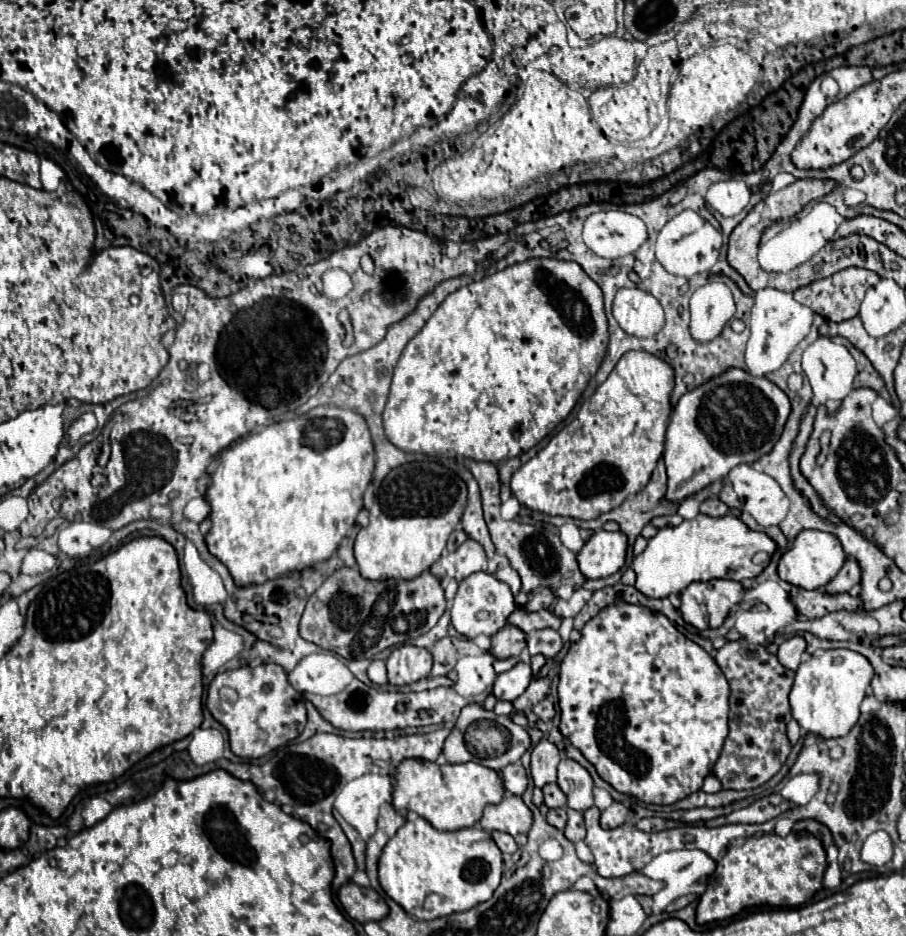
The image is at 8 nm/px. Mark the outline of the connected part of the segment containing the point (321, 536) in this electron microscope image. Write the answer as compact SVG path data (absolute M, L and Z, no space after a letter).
M315 407L311 411L307 411L305 415L299 415L291 421L279 421L279 423L271 423L267 427L261 427L253 433L249 433L241 443L237 443L235 447L231 447L229 451L225 451L221 455L221 463L217 465L217 469L211 473L211 485L207 487L207 501L211 505L211 513L209 519L213 521L211 531L207 533L205 541L209 551L227 565L231 577L235 579L237 585L251 585L251 583L265 583L267 579L273 577L281 577L285 573L291 573L295 569L305 569L305 567L313 567L319 561L325 561L333 555L333 551L337 549L339 541L351 531L351 527L355 525L355 517L357 513L363 509L363 493L367 489L367 485L371 483L373 477L373 469L375 469L375 453L373 453L373 443L371 443L371 435L369 435L369 427L365 425L365 419L353 411L353 409L341 409L341 407Z

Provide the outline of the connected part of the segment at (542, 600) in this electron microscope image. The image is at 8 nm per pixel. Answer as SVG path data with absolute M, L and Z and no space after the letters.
M539 589L539 591L531 593L531 599L529 599L529 603L525 605L525 609L527 609L527 611L549 609L553 601L555 601L555 593L553 593L553 589Z

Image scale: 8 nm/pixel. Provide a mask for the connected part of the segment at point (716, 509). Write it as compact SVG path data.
M717 497L705 499L705 501L701 503L701 513L711 515L711 517L721 517L721 515L727 515L727 511L729 511L729 507L727 507L721 499L717 499Z

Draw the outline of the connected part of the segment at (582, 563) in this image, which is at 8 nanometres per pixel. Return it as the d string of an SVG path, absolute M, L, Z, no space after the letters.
M599 529L587 543L585 547L579 551L577 561L579 561L579 569L587 579L601 579L601 577L609 577L613 573L617 573L623 565L625 565L625 557L627 557L627 537L621 531L609 533L605 529Z

